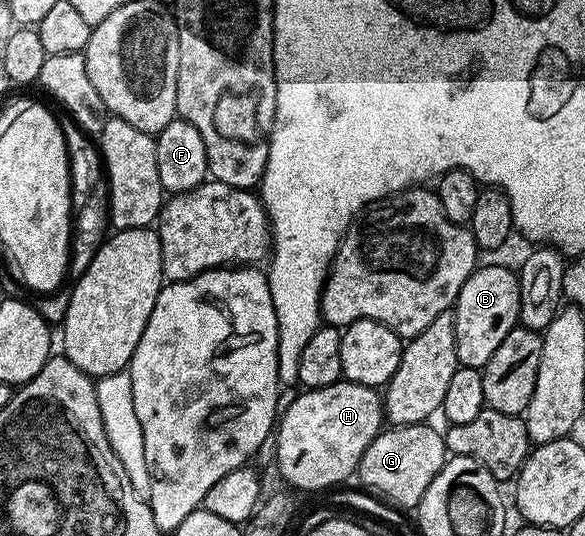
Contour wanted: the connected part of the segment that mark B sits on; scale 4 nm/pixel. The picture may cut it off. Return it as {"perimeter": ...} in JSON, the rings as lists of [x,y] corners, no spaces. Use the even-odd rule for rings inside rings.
{"perimeter":[[[486,264],[475,267],[474,272],[460,286],[460,294],[454,300],[454,333],[456,334],[456,358],[464,368],[482,369],[496,354],[496,346],[508,338],[513,328],[519,327],[520,286],[518,273],[502,264]]]}

